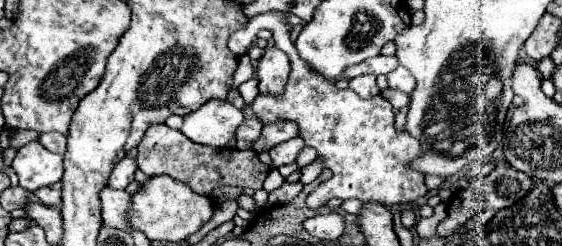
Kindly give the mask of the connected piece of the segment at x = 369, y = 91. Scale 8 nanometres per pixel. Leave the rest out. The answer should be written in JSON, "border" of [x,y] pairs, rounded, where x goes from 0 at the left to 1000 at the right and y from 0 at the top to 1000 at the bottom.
{"border":[[[637,309],[623,333],[623,358],[641,390],[641,398],[665,398],[676,382],[669,350],[669,309]]]}

